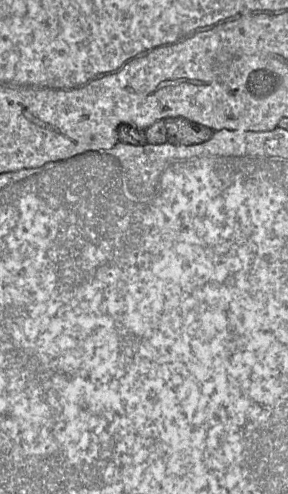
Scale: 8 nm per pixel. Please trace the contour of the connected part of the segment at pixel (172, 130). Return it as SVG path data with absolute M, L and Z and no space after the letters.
M172 117L165 121L167 141L173 145L197 145L203 144L209 140L215 131L221 131L218 129L212 129L206 125L191 121L184 117Z

